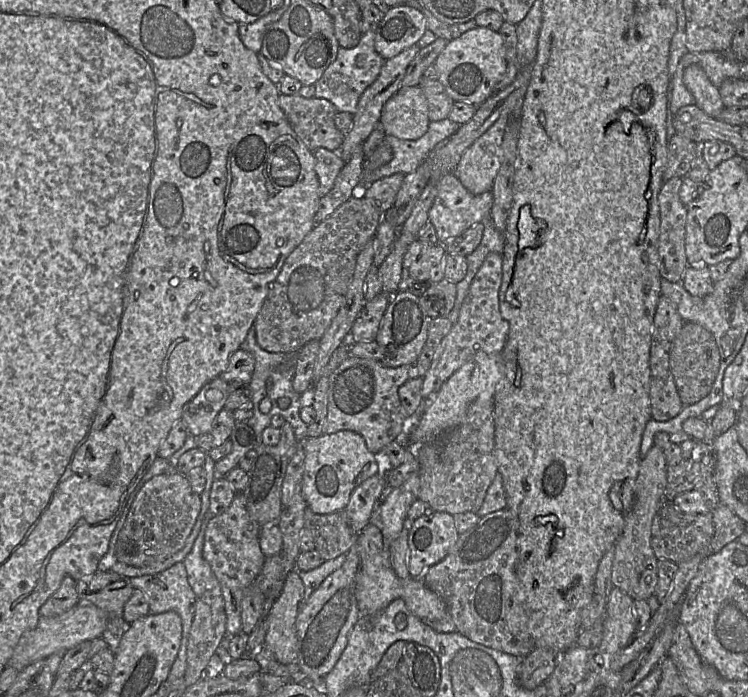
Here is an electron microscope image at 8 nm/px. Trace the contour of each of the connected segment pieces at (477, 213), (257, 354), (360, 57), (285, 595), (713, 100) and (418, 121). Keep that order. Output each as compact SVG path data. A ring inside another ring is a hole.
M447 172L436 184L436 197L429 210L428 220L436 231L439 243L444 244L461 235L472 225L483 222L487 217L490 217L492 205L493 195L491 191L474 195L462 185L454 172Z
M252 326L240 346L241 349L248 351L255 359L255 366L249 383L250 400L253 404L253 415L245 421L249 425L260 443L261 435L266 427L271 426L271 418L274 415L280 415L285 418L294 430L298 441L305 441L308 425L300 418L300 404L301 394L296 392L293 388L293 378L295 375L296 353L278 353L268 352L262 349L256 339L256 331ZM282 397L290 399L290 405L286 409L281 409L278 406L278 400Z
M378 22L373 23L370 30L362 34L360 42L354 48L339 48L334 62L314 84L315 98L330 101L339 112L355 114L361 95L377 79L386 61L375 50L377 27Z
M298 570L291 571L280 596L265 616L266 636L264 644L281 664L297 663L298 639L296 620L301 610L304 584Z
M691 64L685 69L684 84L693 94L696 105L710 117L718 117L725 108L719 87L710 81L699 65Z
M419 85L401 87L385 104L380 119L385 135L404 140L421 138L429 123L427 100Z

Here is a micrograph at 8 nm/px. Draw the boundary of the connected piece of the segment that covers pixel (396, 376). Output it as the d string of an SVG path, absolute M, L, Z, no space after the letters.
M349 356L329 377L327 416L323 434L341 430L359 433L367 448L377 454L386 445L395 441L403 431L404 417L398 389L408 379L410 365L386 367L375 359Z

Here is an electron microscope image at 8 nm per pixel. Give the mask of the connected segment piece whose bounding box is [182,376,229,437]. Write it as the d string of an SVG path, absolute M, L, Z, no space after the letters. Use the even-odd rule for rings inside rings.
M216 377L205 384L184 406L182 419L193 437L207 433L213 426L218 413L224 408L229 383Z

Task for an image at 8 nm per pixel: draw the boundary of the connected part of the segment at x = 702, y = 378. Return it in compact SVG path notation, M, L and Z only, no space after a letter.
M685 321L672 341L669 367L683 406L697 403L706 397L718 375L721 354L715 337L703 326Z

